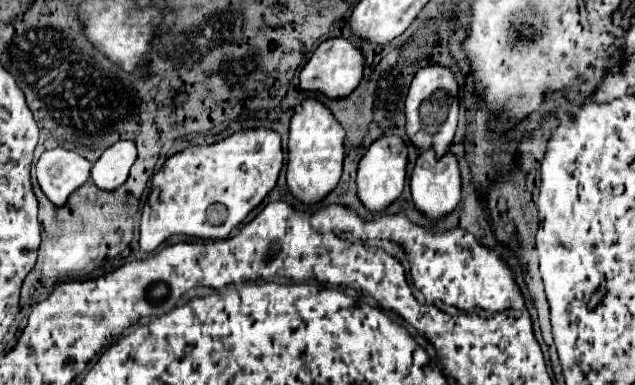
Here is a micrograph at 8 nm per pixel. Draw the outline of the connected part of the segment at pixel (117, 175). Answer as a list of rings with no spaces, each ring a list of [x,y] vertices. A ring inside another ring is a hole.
[[[125,140],[117,142],[117,146],[105,150],[101,158],[93,164],[91,168],[93,184],[107,192],[119,188],[127,180],[135,158],[137,158],[137,148],[133,142]]]

